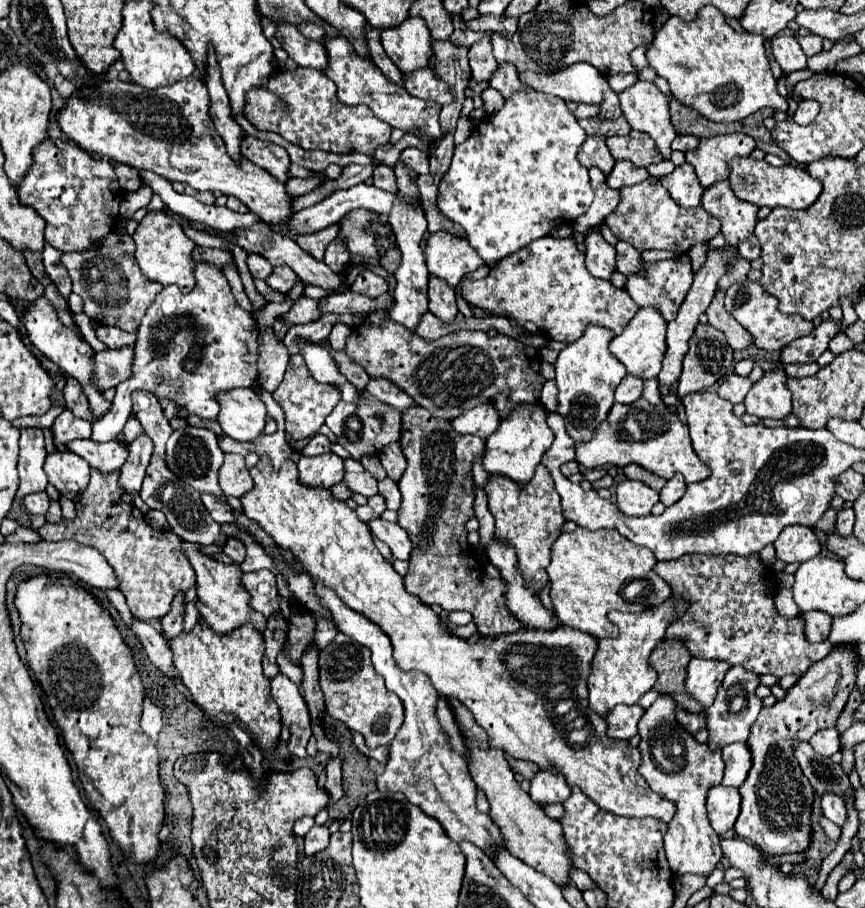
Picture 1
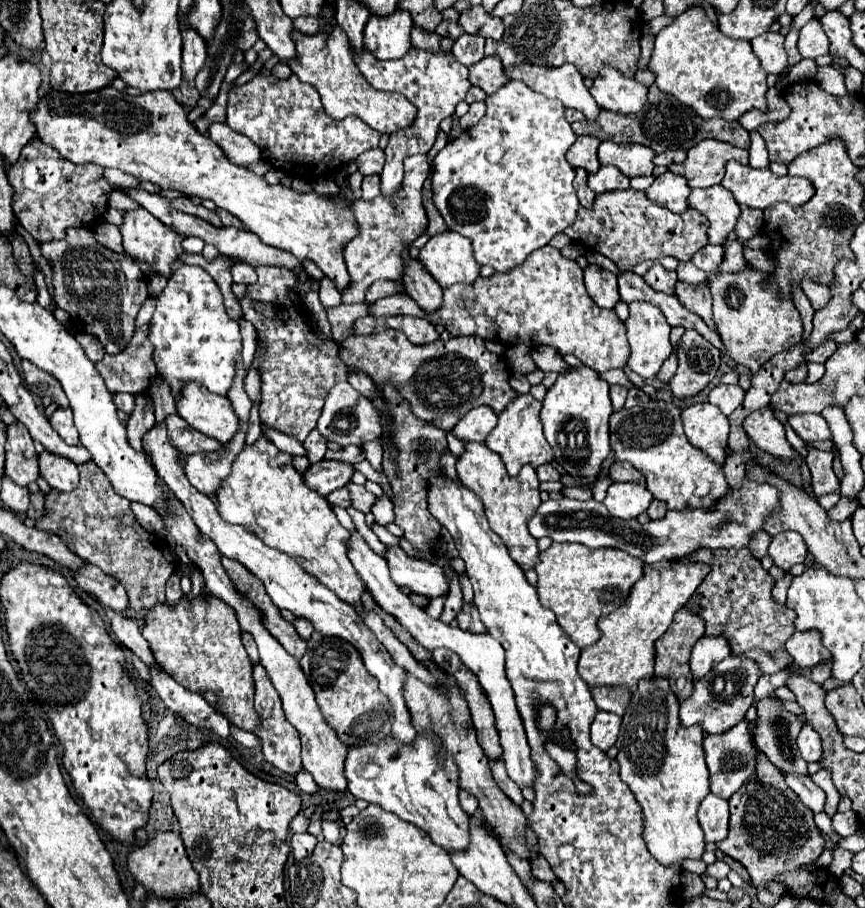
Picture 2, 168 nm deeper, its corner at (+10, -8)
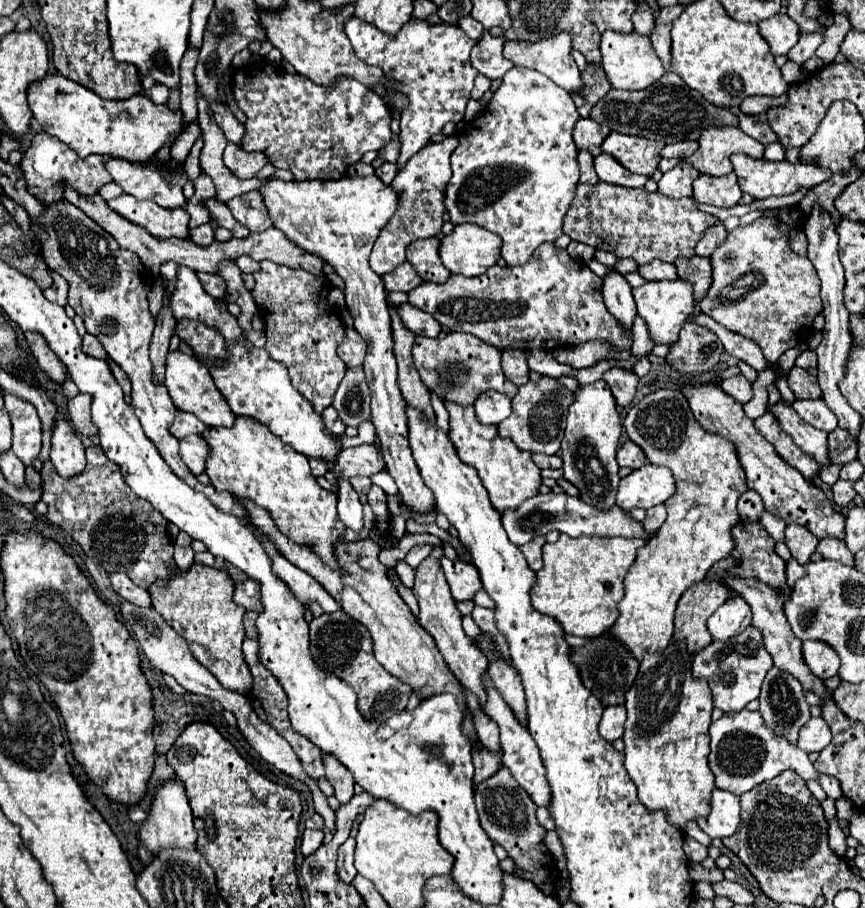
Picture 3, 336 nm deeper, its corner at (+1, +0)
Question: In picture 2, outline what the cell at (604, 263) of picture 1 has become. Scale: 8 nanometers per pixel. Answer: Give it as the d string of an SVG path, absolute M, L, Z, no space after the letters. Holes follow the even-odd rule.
M588 265L584 269L584 283L586 283L588 295L594 299L596 305L612 309L620 301L614 273L610 273L598 265Z

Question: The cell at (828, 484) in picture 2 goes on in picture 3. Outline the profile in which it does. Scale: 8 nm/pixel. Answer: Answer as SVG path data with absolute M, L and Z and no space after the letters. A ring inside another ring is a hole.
M783 399L777 401L775 405L771 405L769 413L775 415L775 419L783 427L783 431L787 431L803 451L811 453L819 465L829 465L827 433L823 433L823 431L811 427L807 421L799 419L799 415L795 415L795 409L791 405L787 405Z

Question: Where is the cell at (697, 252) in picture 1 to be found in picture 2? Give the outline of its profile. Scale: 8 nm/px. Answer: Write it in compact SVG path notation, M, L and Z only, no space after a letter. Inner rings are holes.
M676 283L676 297L678 301L692 313L696 313L700 319L706 319L708 327L716 331L714 327L714 317L712 317L712 295L710 289L700 283L700 285L688 285L688 283Z

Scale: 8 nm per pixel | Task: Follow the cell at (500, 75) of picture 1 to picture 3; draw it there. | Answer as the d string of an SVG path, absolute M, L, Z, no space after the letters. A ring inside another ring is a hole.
M485 31L483 39L471 49L473 67L489 79L501 79L513 67L513 63L503 57L503 43L503 37L491 37Z

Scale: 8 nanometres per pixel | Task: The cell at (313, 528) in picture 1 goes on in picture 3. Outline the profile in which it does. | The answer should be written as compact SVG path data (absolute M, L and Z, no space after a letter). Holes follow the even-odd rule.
M237 417L231 429L211 427L201 437L209 445L205 473L217 491L251 499L267 509L289 539L309 545L327 565L337 569L335 543L345 541L345 527L337 517L337 495L315 481L305 455L291 451L287 443L251 417Z

